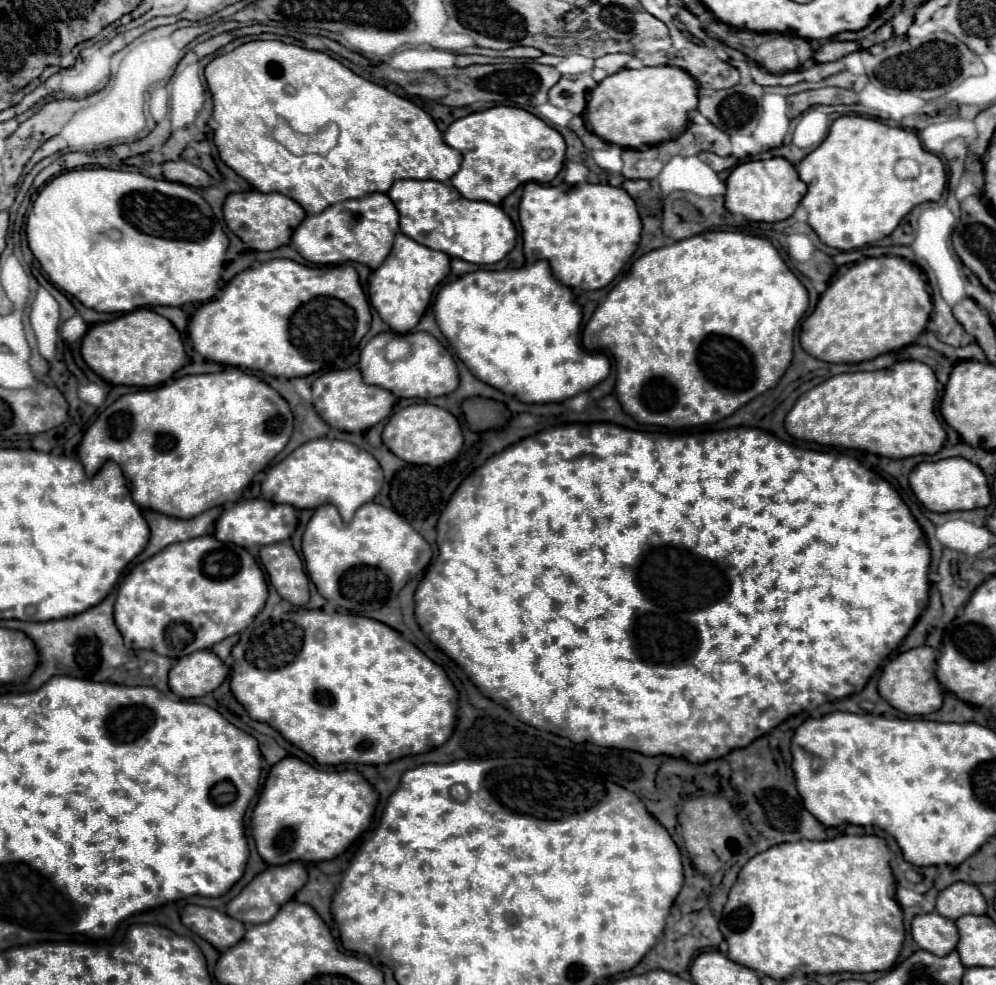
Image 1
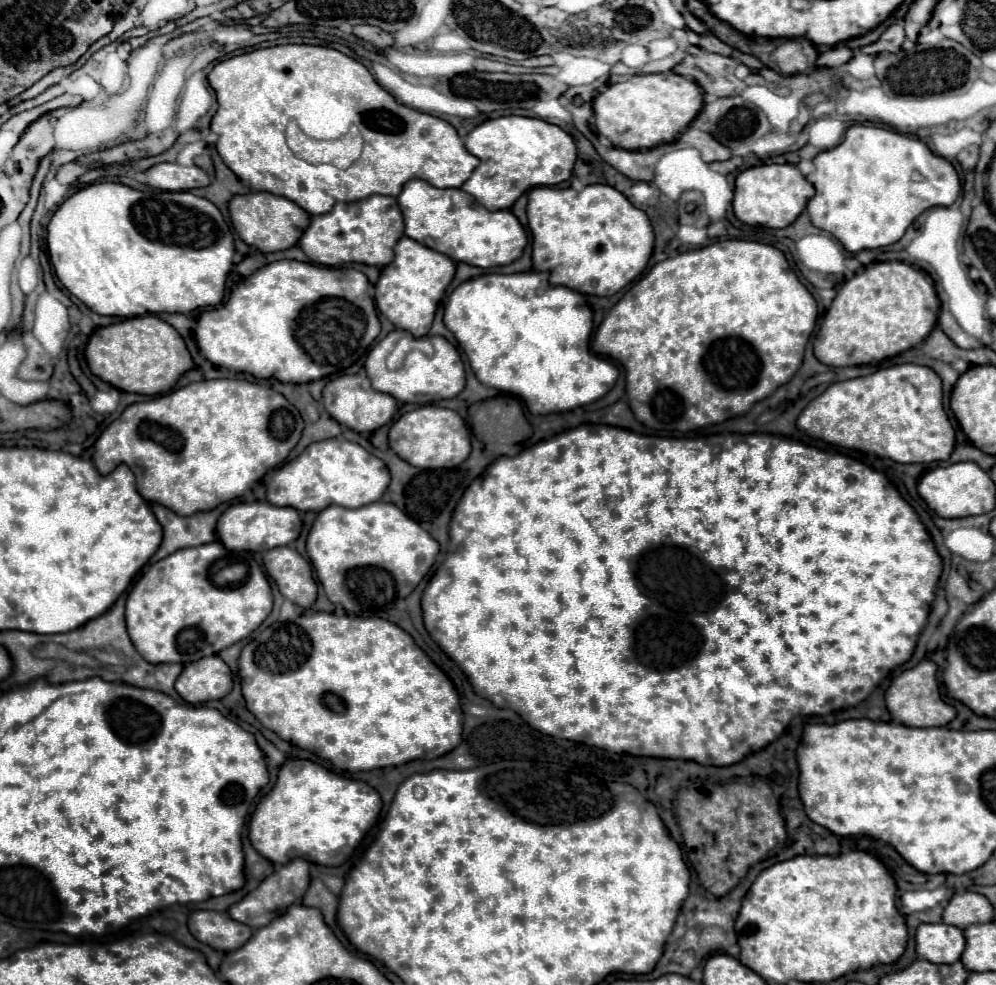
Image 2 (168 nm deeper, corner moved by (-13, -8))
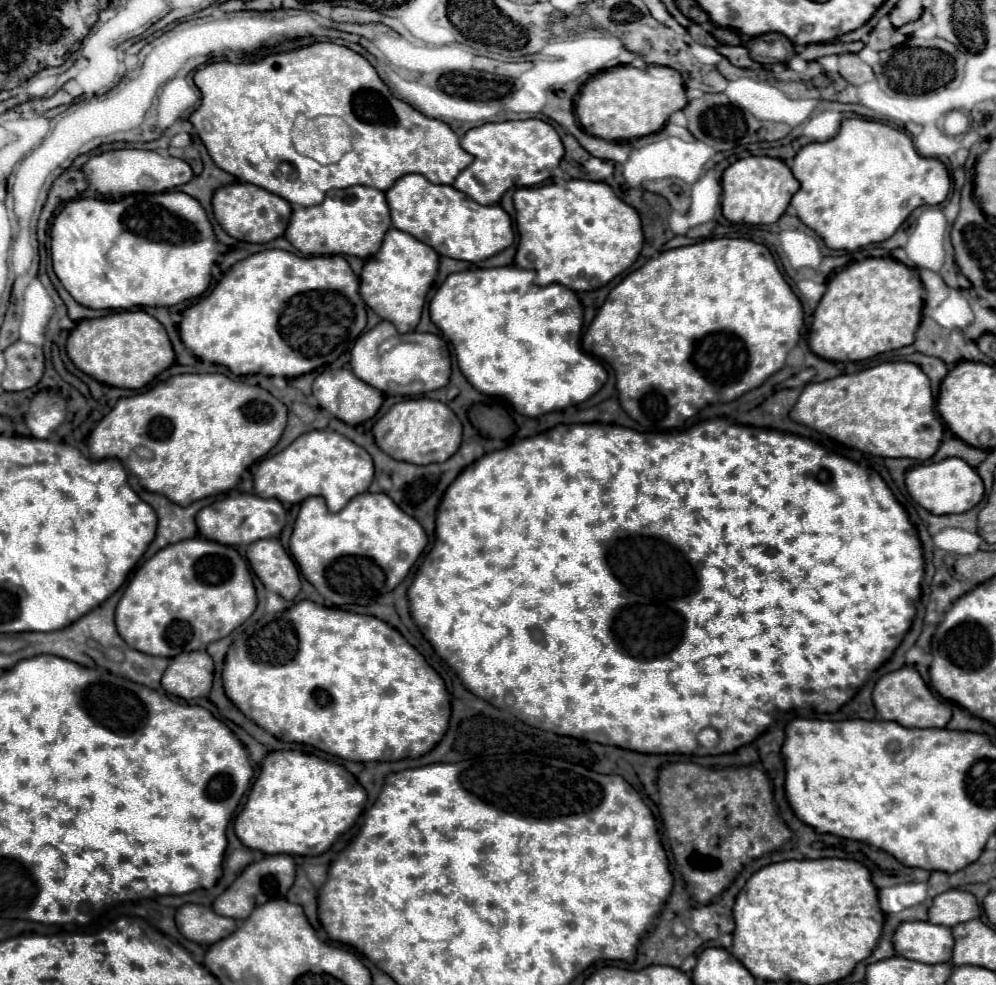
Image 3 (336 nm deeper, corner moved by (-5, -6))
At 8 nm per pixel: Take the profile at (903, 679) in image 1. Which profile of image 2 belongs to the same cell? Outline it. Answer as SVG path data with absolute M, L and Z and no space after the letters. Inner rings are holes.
M925 659L917 667L907 669L899 677L893 679L889 689L885 691L885 705L895 721L899 721L907 727L943 727L955 719L955 715L957 715L955 709L949 707L939 693L935 673L937 673L937 665L929 659Z

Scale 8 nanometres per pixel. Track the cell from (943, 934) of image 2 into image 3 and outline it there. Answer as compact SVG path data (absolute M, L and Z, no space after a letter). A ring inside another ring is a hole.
M929 921L901 923L895 931L895 951L921 963L951 963L953 935L949 927Z

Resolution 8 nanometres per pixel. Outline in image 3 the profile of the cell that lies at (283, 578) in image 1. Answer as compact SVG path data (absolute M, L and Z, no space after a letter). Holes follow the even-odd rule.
M263 539L251 543L247 547L247 559L267 591L281 595L285 601L293 601L297 597L301 591L299 571L279 539Z

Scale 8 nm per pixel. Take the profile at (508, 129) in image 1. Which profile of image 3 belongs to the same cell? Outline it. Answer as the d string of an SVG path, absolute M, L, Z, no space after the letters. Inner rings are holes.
M541 119L485 123L469 129L461 139L461 147L471 153L475 161L459 173L453 187L469 195L479 205L499 203L503 193L511 187L533 187L547 181L551 177L551 169L559 165L565 153L557 131Z

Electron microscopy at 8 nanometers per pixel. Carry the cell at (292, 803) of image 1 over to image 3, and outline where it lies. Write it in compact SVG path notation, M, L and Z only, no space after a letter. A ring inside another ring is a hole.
M273 751L263 759L261 773L247 797L241 815L235 819L235 833L245 847L267 855L321 855L355 825L357 817L363 813L365 799L365 789L341 765L323 761L315 755L305 755L301 751Z

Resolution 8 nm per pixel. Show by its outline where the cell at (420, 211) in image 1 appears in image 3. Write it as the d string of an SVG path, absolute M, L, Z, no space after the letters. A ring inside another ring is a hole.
M423 175L401 177L385 195L395 229L413 235L443 257L479 263L505 251L515 239L511 217L501 205L483 207L455 187L429 183Z

